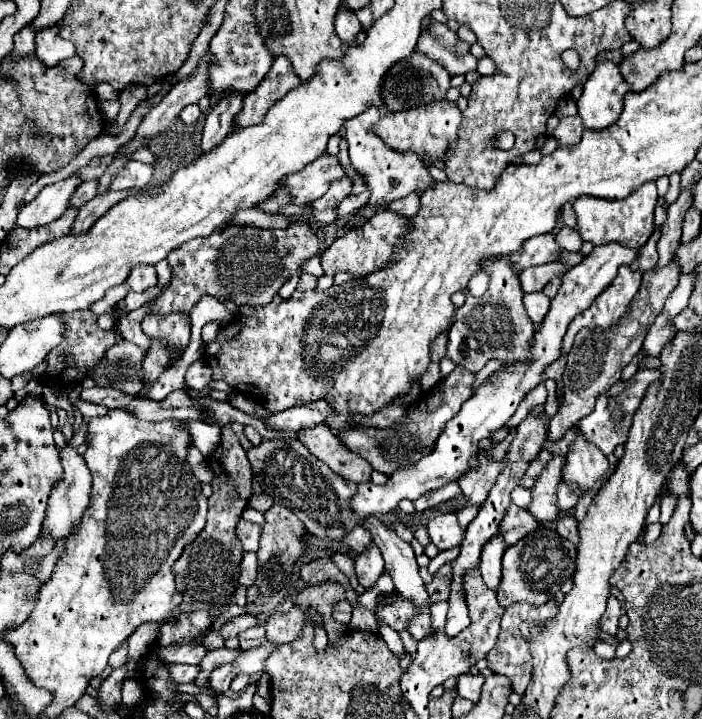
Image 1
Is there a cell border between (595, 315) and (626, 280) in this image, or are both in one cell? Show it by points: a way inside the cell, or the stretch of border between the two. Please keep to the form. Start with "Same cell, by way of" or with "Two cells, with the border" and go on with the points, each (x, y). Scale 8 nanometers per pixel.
Same cell, by way of (607, 316)

